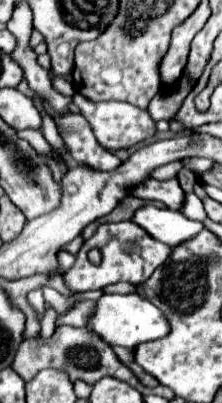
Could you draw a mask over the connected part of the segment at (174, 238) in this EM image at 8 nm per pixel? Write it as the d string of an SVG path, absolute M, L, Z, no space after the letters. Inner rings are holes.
M153 204L141 206L133 214L131 222L147 230L155 240L167 246L175 246L175 244L181 244L183 240L189 240L191 236L199 234L205 226L203 222L189 220L175 210L169 210L169 208L161 210L161 208L155 208Z

